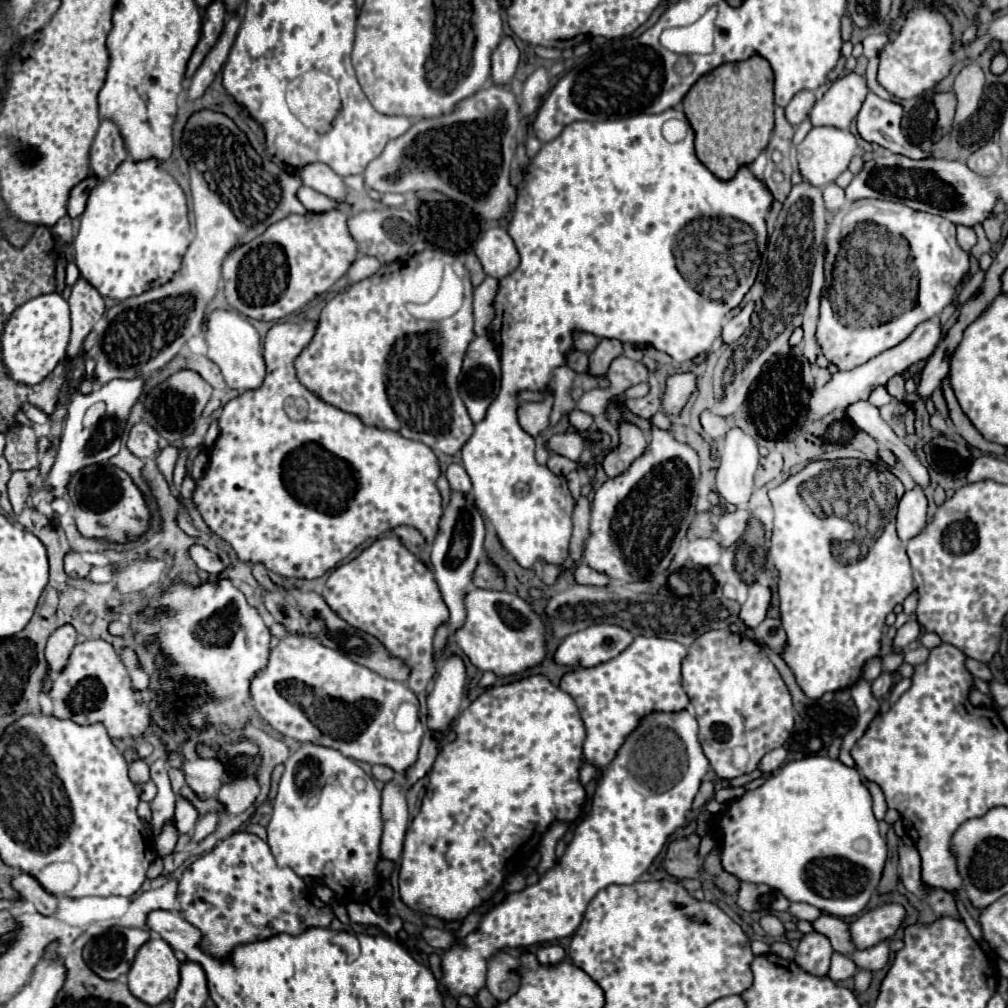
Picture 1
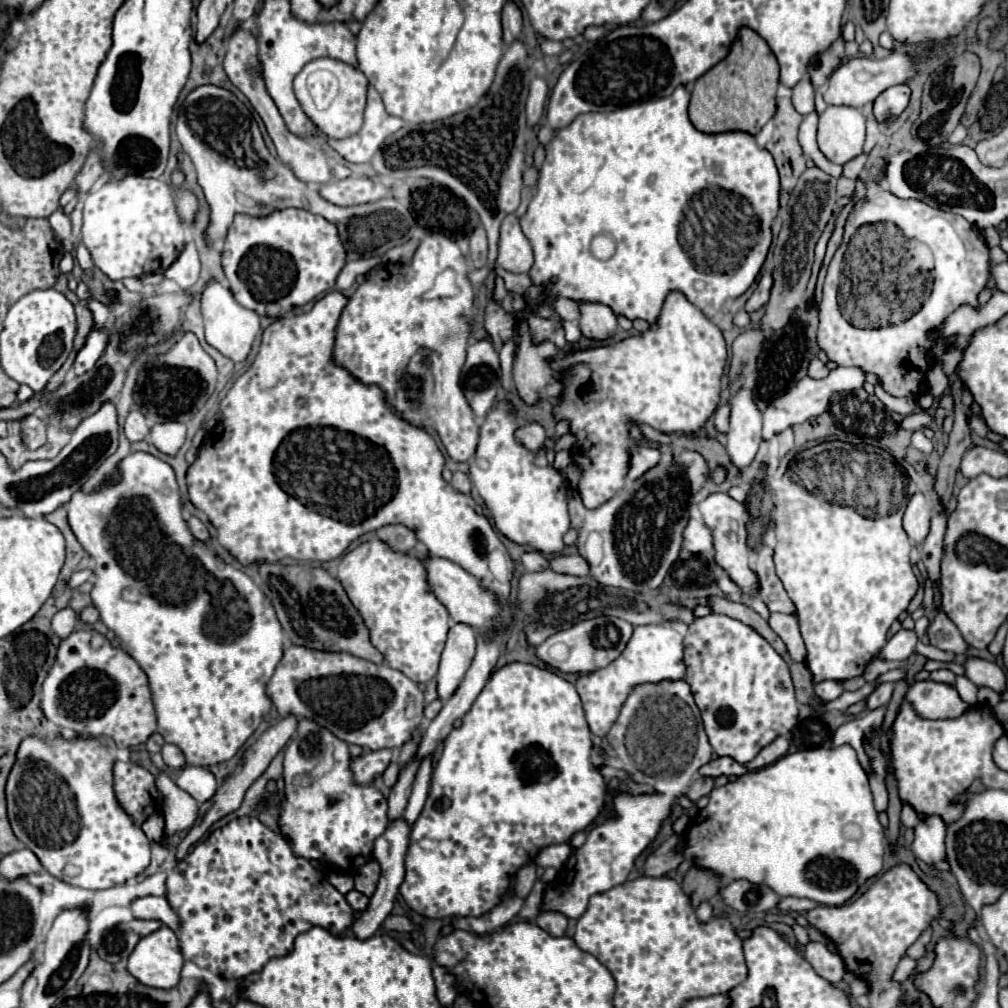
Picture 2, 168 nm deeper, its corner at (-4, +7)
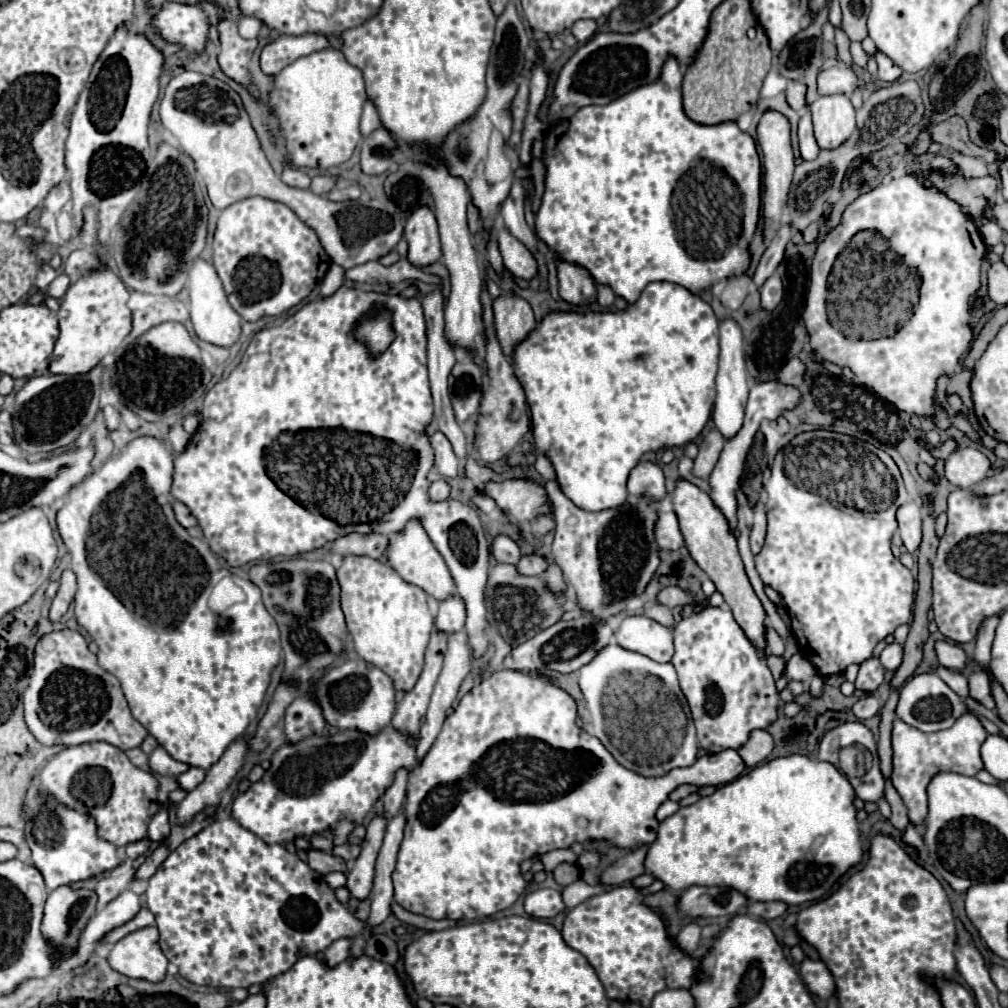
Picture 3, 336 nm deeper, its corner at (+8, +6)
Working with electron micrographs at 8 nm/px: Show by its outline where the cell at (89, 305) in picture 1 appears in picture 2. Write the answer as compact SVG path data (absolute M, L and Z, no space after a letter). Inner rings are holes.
M79 243L75 253L77 253L77 261L79 261L79 265L83 267L83 271L85 271L87 275L91 275L91 269L93 269L93 261L91 261L91 255L89 255L87 247L85 247L83 243Z

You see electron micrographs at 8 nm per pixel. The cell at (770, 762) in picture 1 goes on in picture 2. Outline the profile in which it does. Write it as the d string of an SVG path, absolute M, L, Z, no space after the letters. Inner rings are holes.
M777 737L777 739L771 741L767 747L763 747L763 749L759 751L759 755L757 755L753 761L749 761L745 767L747 767L749 771L767 767L767 765L775 763L779 757L783 757L783 755L787 753L787 749L789 749L789 741L787 741L785 737Z

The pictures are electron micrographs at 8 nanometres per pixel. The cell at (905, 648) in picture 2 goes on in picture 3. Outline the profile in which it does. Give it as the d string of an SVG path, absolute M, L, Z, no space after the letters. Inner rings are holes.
M891 642L885 646L885 650L881 652L881 664L887 668L887 670L897 670L901 660L903 660L903 646L897 644L897 642Z

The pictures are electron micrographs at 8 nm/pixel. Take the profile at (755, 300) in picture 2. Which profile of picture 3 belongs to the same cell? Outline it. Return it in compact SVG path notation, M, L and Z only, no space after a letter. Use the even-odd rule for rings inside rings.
M789 224L781 226L781 230L777 232L777 236L773 238L773 242L769 244L769 248L765 250L765 254L761 256L759 266L757 266L755 274L753 274L753 282L755 282L757 286L761 286L769 276L775 274L779 262L783 260L783 252L785 252L785 244L789 242L789 236L791 236Z

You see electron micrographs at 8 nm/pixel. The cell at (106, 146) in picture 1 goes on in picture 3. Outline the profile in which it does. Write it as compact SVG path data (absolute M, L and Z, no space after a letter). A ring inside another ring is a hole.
M63 180L59 186L55 186L55 188L47 194L47 198L45 198L45 202L43 202L43 208L49 210L49 212L57 212L57 210L61 210L69 200L71 200L71 188L69 188L69 182Z

